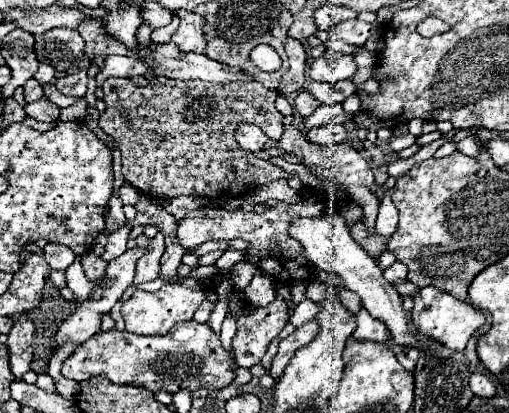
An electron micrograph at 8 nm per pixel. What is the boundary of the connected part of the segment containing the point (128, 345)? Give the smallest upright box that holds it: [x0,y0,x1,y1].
[61,323,235,393]

